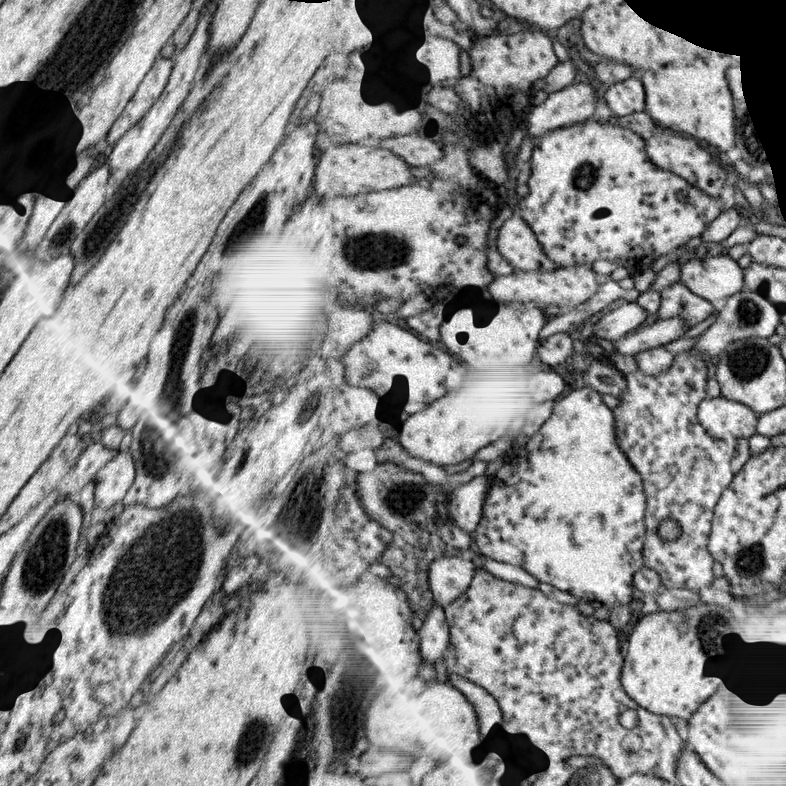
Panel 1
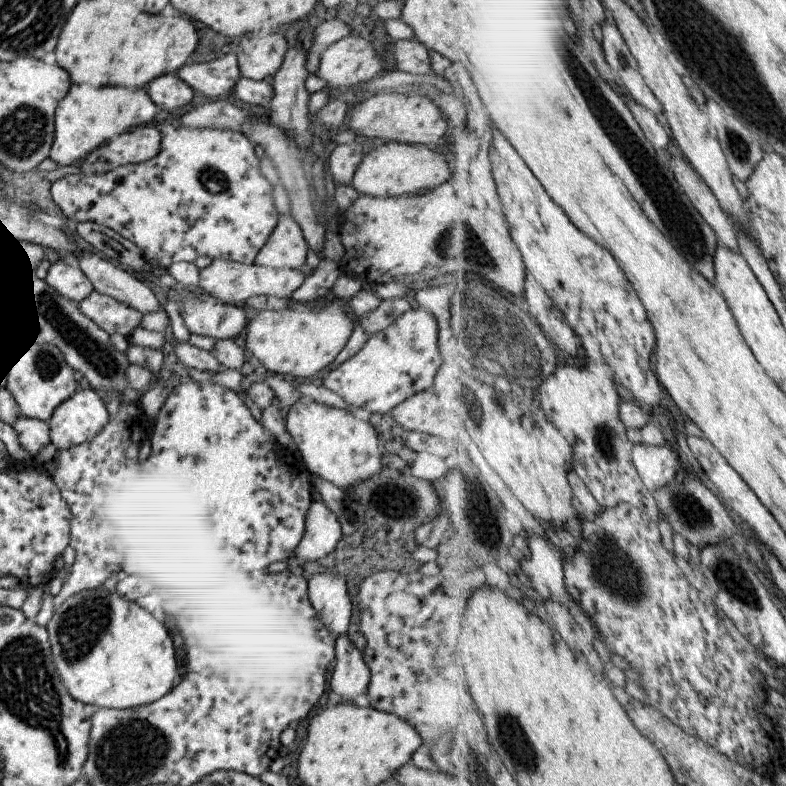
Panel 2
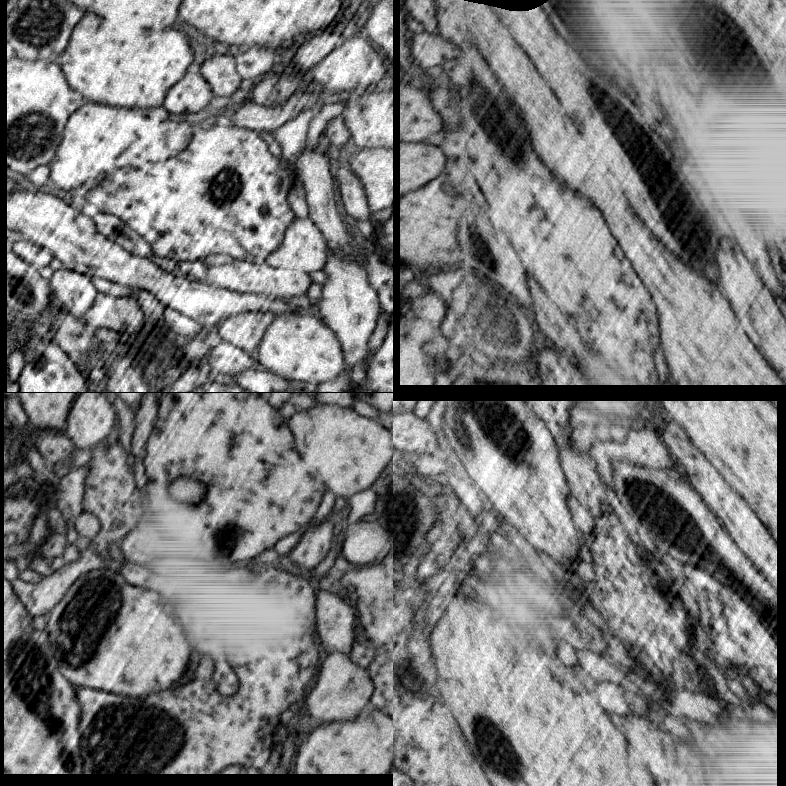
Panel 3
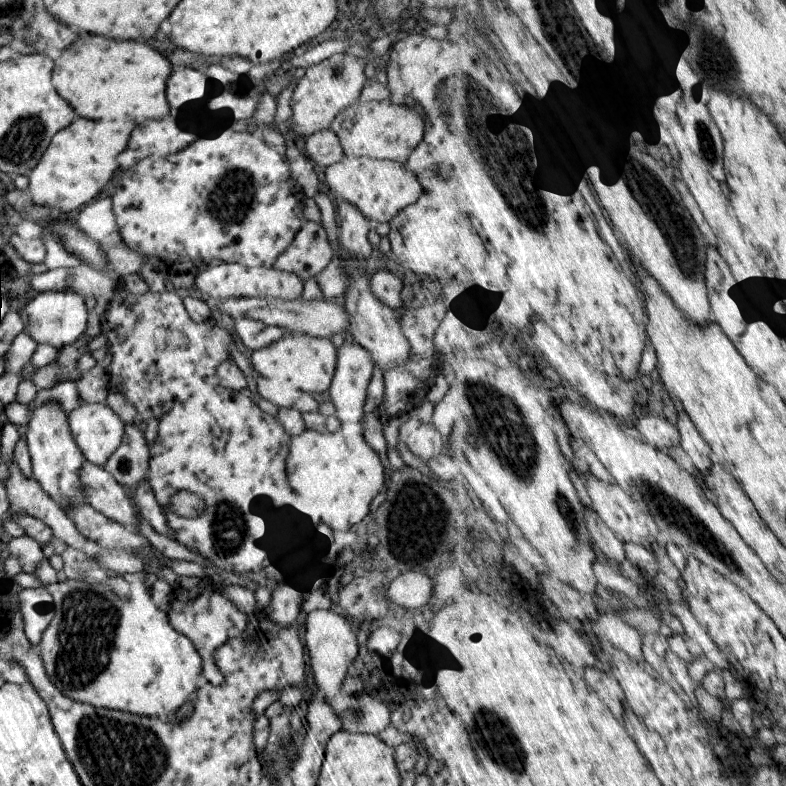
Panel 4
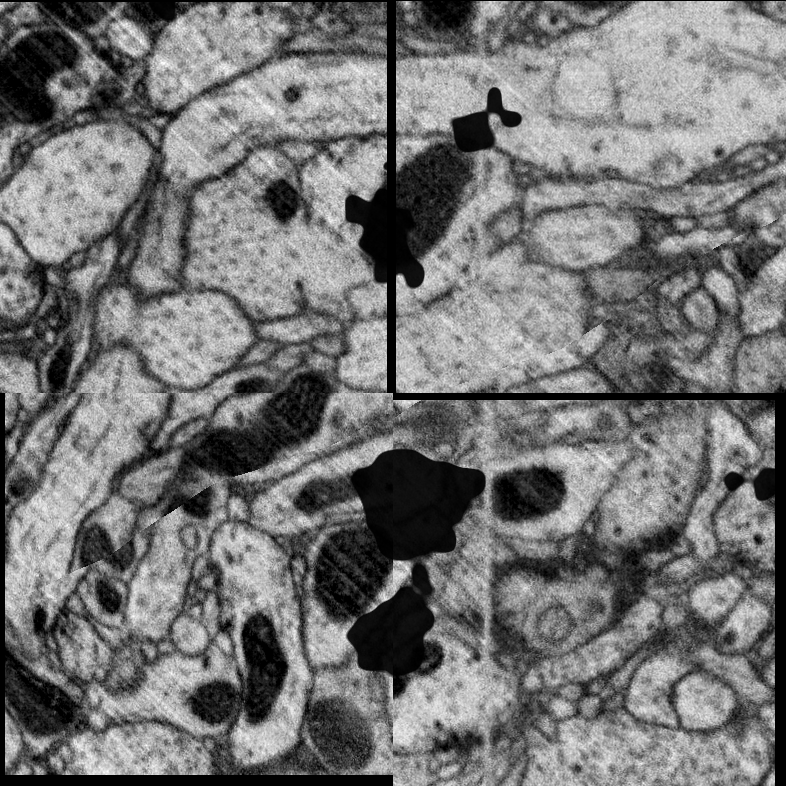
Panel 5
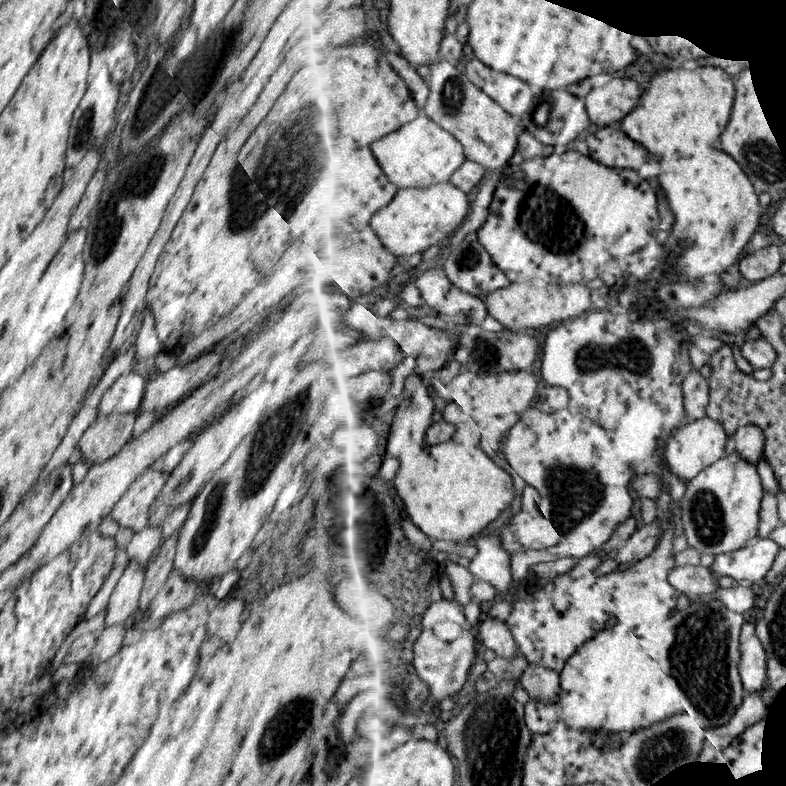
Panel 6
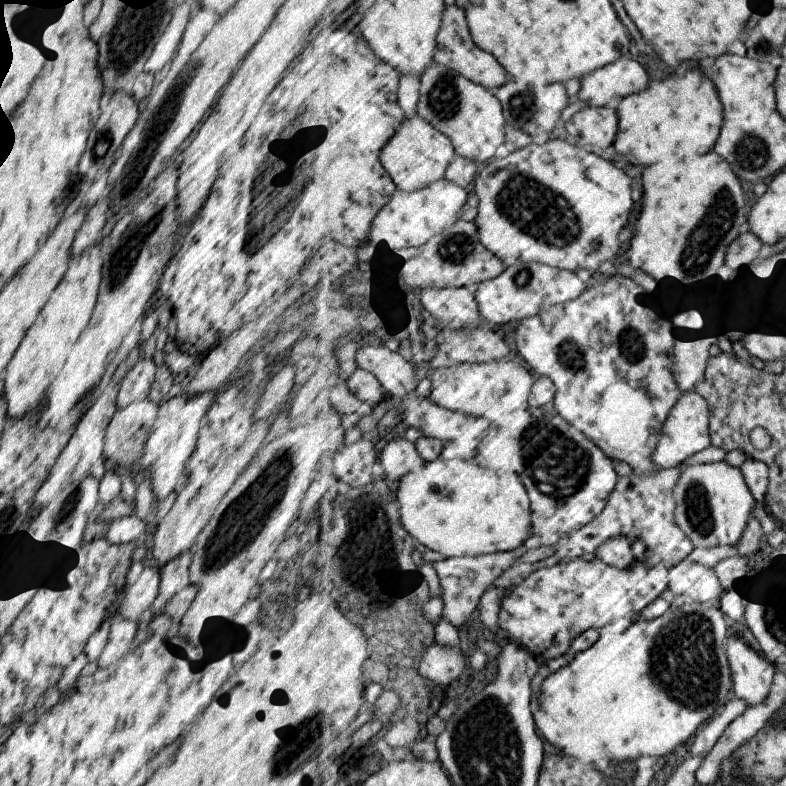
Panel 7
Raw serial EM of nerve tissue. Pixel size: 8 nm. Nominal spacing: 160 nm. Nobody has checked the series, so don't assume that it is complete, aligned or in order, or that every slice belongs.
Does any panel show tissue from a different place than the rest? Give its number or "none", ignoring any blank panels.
5

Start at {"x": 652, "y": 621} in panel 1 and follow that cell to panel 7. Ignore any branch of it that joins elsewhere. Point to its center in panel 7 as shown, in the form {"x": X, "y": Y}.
{"x": 638, "y": 693}

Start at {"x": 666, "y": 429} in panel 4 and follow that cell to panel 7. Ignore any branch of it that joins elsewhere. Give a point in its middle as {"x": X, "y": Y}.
{"x": 135, "y": 385}

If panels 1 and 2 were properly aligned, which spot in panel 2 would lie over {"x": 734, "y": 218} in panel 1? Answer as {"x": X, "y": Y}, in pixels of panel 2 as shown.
{"x": 55, "y": 213}

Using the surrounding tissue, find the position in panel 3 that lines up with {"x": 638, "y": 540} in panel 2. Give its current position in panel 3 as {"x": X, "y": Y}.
{"x": 628, "y": 548}

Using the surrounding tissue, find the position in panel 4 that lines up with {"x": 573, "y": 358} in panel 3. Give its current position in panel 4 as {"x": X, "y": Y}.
{"x": 566, "y": 366}

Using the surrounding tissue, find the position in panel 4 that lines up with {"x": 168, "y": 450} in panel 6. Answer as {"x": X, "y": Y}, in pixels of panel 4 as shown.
{"x": 609, "y": 465}

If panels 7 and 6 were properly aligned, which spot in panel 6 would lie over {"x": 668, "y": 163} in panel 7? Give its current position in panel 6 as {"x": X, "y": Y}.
{"x": 676, "y": 178}

